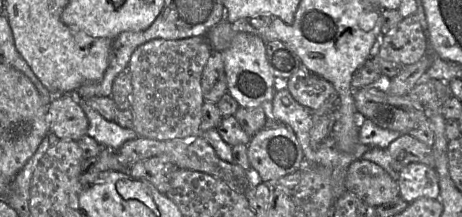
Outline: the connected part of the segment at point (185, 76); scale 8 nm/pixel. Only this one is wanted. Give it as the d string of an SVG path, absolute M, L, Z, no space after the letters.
M206 37L158 38L134 50L127 70L133 87L132 129L138 136L160 141L199 136L201 109L205 102L201 76L212 50Z

